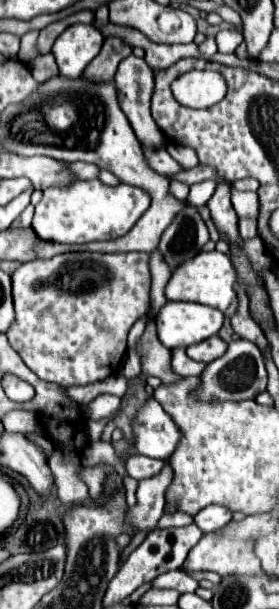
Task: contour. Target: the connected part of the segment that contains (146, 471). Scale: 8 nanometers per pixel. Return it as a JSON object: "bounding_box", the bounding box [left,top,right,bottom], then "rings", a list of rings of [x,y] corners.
{"bounding_box":[124,454,164,480],"rings":[[[132,454],[132,456],[126,458],[124,466],[126,466],[128,476],[132,476],[132,478],[136,478],[136,480],[142,480],[142,478],[156,476],[156,474],[162,470],[164,462],[162,462],[162,460],[156,460],[156,458]]]}

